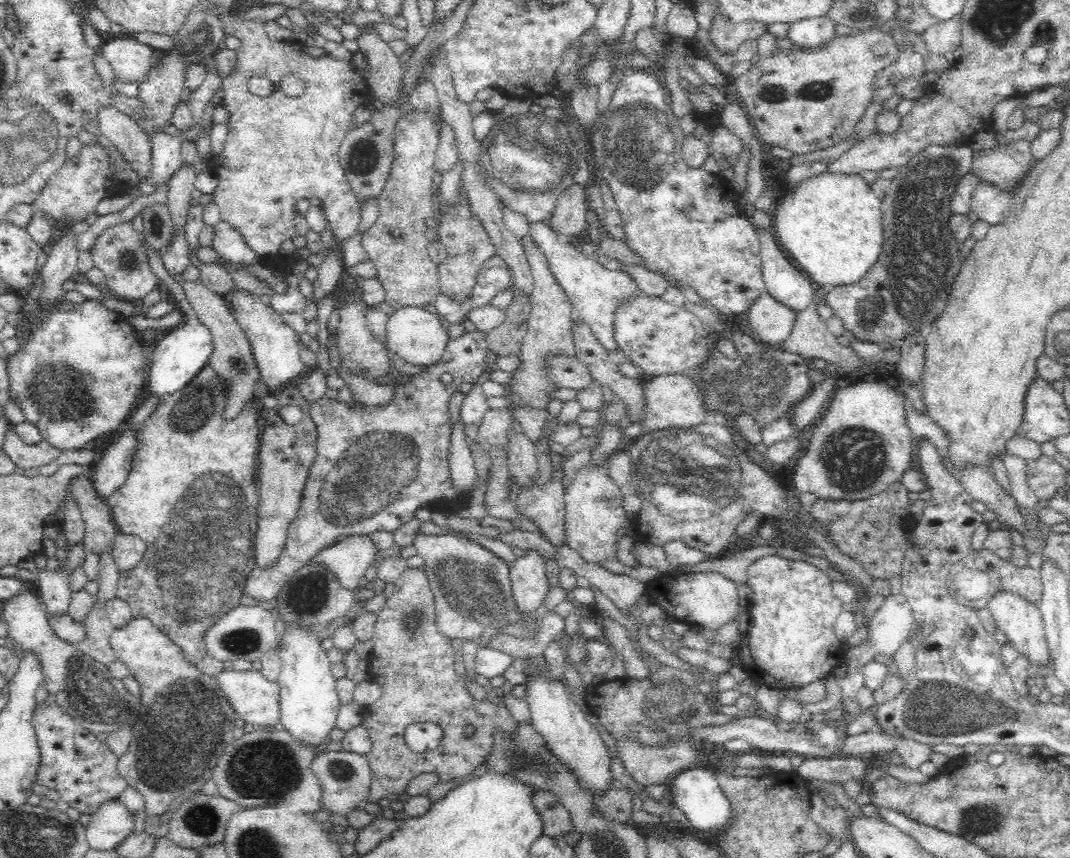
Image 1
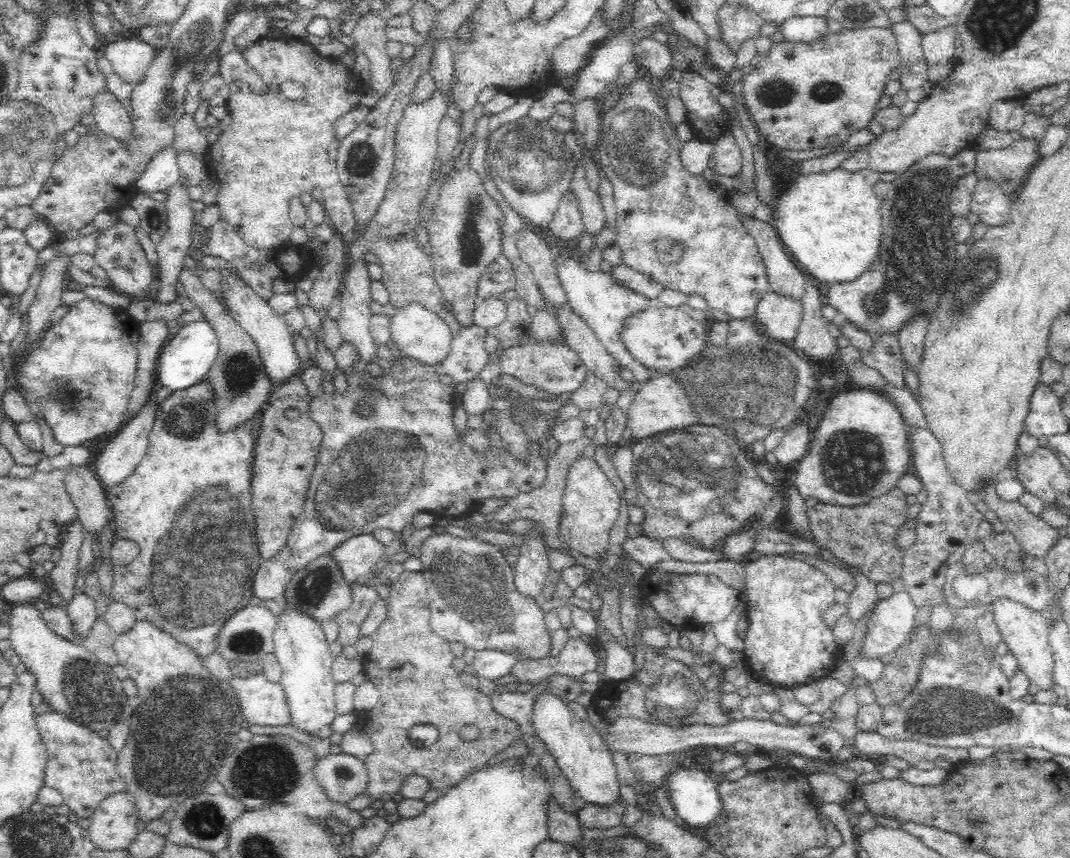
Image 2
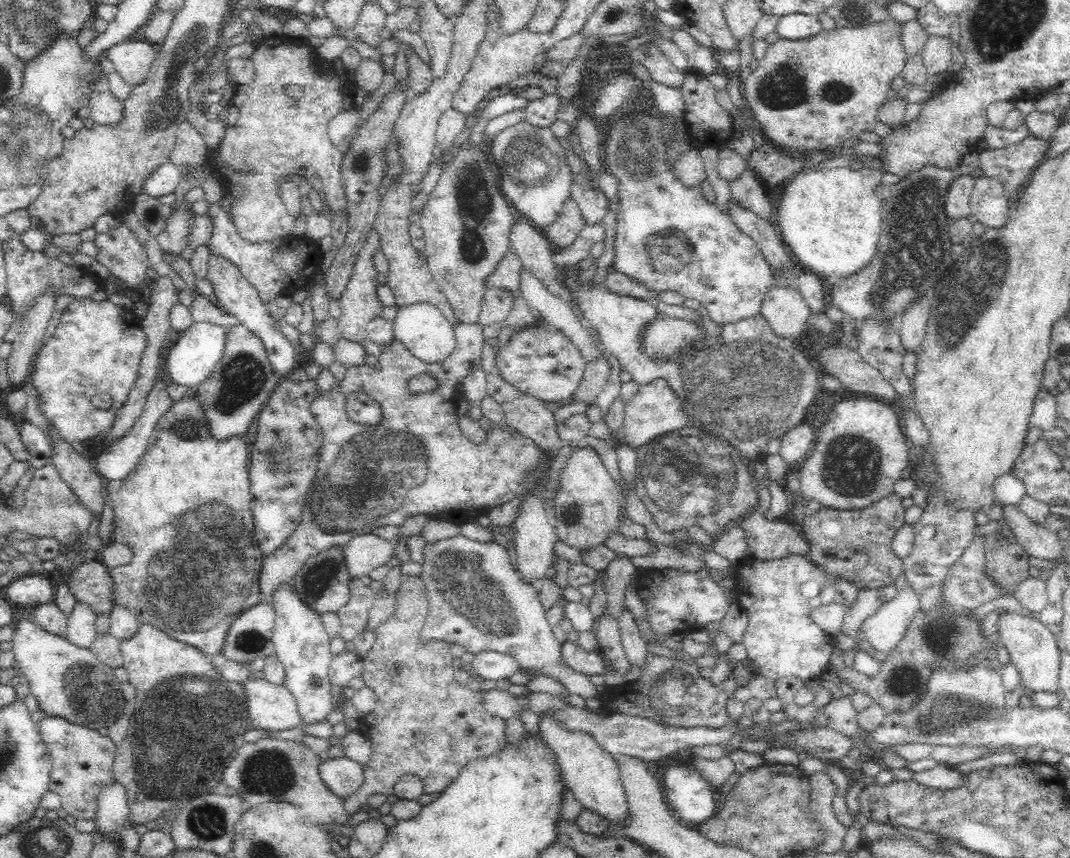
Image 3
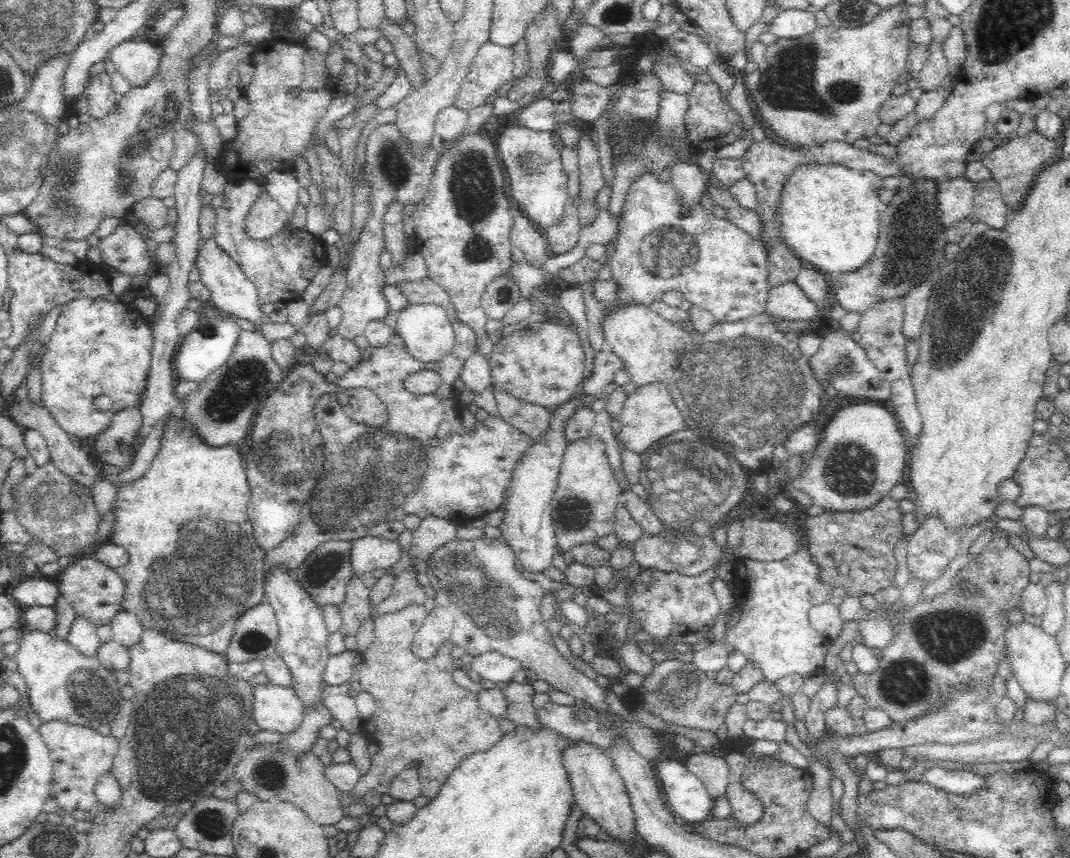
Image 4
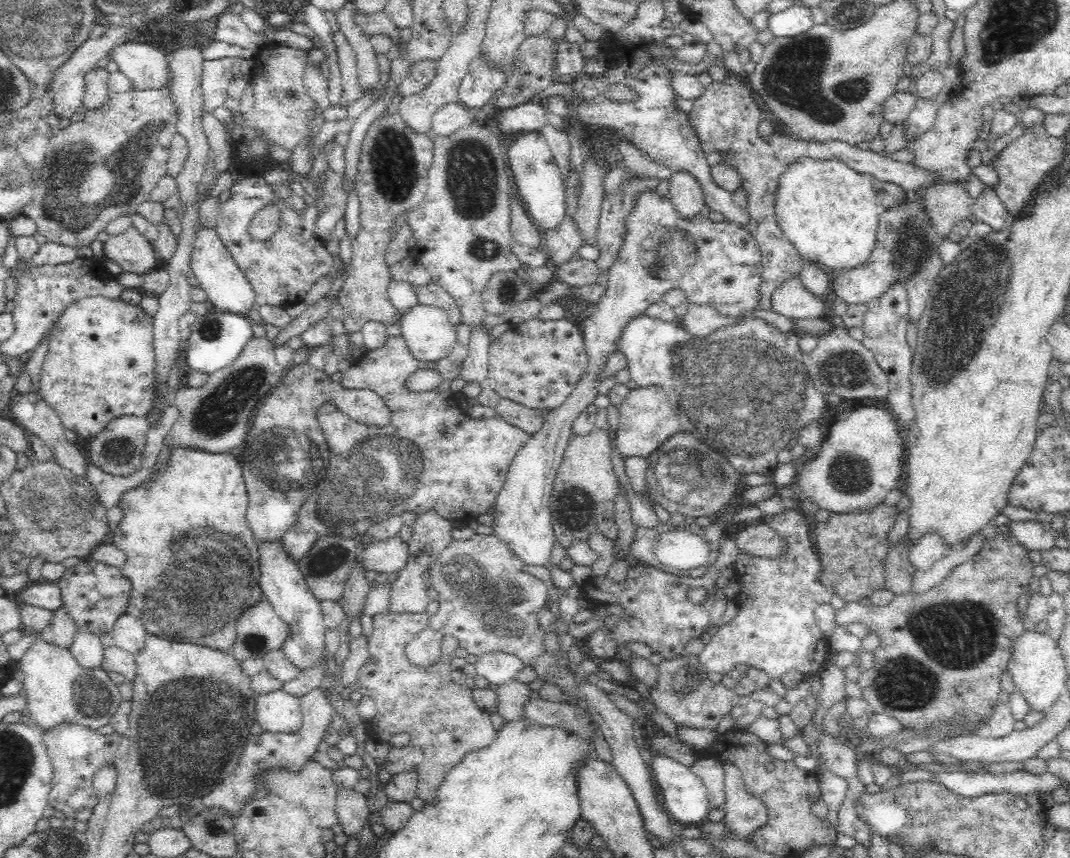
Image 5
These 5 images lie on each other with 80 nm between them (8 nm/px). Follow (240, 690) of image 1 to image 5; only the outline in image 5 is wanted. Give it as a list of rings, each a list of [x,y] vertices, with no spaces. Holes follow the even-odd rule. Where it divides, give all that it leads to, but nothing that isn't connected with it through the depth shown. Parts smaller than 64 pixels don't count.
[[[282,689],[256,696],[256,720],[266,732],[294,734],[303,724],[299,698]]]

